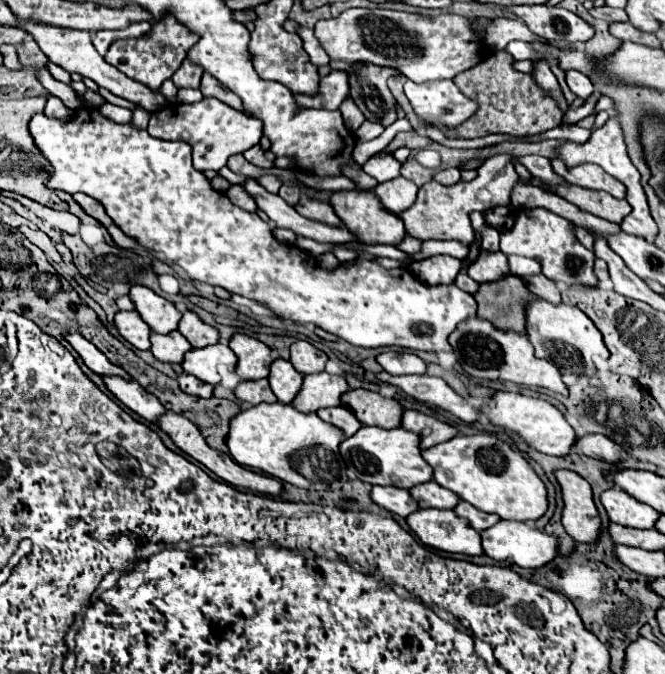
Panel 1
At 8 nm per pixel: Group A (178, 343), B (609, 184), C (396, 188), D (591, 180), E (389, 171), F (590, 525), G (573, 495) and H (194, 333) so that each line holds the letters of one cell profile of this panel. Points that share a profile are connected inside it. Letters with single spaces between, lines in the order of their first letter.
A
B D
C
E
F G
H

